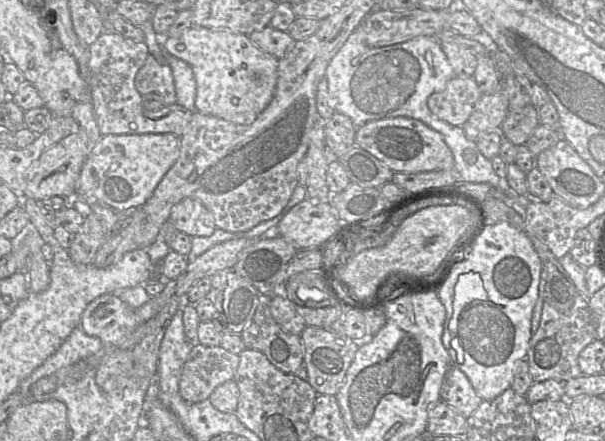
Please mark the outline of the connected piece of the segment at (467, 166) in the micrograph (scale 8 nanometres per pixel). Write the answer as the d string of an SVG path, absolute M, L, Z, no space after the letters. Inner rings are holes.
M363 20L326 68L328 104L335 112L349 117L356 128L386 118L419 120L442 135L453 154L454 169L460 180L489 183L509 198L518 198L506 178L500 178L495 173L491 161L482 155L476 142L466 137L463 126L454 126L439 119L428 108L428 98L443 91L454 76L453 68L436 37L418 36L403 43L374 48L366 43Z

